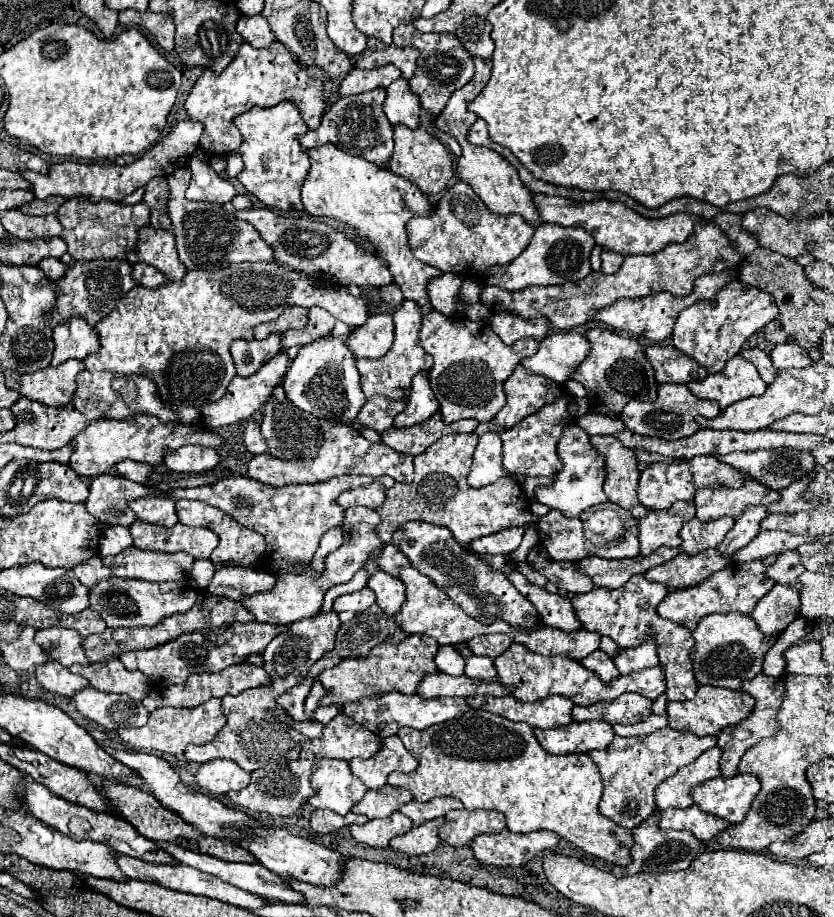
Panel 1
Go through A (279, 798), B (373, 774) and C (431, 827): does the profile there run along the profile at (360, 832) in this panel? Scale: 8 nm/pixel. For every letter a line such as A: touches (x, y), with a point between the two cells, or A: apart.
A: apart
B: apart
C: touches (399, 835)

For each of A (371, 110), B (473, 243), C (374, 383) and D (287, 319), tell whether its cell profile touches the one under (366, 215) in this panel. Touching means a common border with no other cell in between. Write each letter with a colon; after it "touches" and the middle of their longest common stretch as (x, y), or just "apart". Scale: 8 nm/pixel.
A: touches (349, 153)
B: touches (410, 245)
C: touches (417, 305)
D: apart

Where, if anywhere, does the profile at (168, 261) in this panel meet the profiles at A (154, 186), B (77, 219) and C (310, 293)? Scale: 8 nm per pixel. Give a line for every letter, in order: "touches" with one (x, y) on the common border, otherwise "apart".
A: touches (161, 228)
B: touches (136, 240)
C: touches (178, 279)

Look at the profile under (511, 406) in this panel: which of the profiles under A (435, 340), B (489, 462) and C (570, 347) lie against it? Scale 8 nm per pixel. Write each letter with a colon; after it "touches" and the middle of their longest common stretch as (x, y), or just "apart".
A: touches (505, 395)
B: touches (489, 431)
C: touches (540, 374)

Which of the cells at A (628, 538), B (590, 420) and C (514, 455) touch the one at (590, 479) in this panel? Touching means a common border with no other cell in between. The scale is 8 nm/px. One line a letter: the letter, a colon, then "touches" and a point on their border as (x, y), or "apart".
A: touches (580, 513)
B: touches (581, 428)
C: touches (556, 448)

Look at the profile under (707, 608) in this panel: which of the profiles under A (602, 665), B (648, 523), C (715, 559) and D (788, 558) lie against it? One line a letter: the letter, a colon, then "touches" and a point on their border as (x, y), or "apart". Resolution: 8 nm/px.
A: apart
B: apart
C: touches (699, 583)
D: touches (767, 570)

